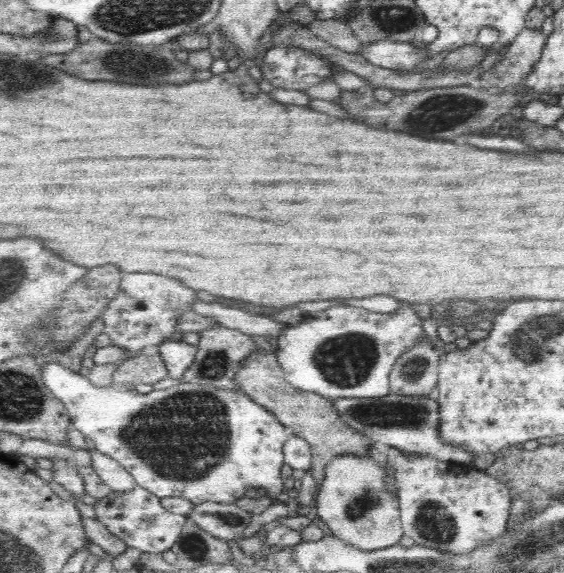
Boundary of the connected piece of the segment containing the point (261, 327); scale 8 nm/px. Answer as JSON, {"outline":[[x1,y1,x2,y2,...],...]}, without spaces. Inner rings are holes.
{"outline":[[197,300,192,305,191,312,213,318,218,325,240,330,241,333,249,337,261,336,266,340,269,338,277,339,280,333,283,332,283,328,285,328,285,324,275,322,273,318,255,316,249,311,230,308,215,302,206,304]]}

